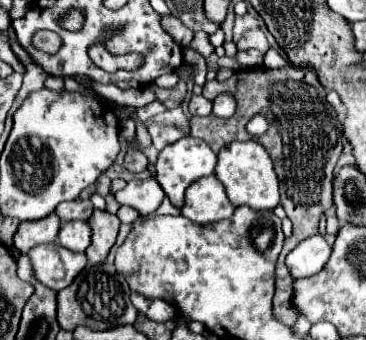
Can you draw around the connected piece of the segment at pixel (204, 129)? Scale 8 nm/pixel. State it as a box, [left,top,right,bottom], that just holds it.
[191,66,343,258]

